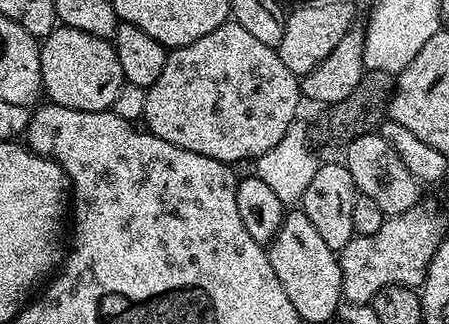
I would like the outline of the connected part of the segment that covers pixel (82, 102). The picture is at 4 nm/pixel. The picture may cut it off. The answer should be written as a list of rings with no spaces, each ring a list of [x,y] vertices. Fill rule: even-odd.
[[[58,25],[46,34],[40,43],[41,48],[41,85],[46,99],[54,106],[66,106],[83,112],[99,112],[112,107],[115,96],[119,96],[121,87],[125,85],[123,68],[119,64],[119,56],[112,41],[99,36],[91,36],[91,32],[79,32],[79,28]]]

